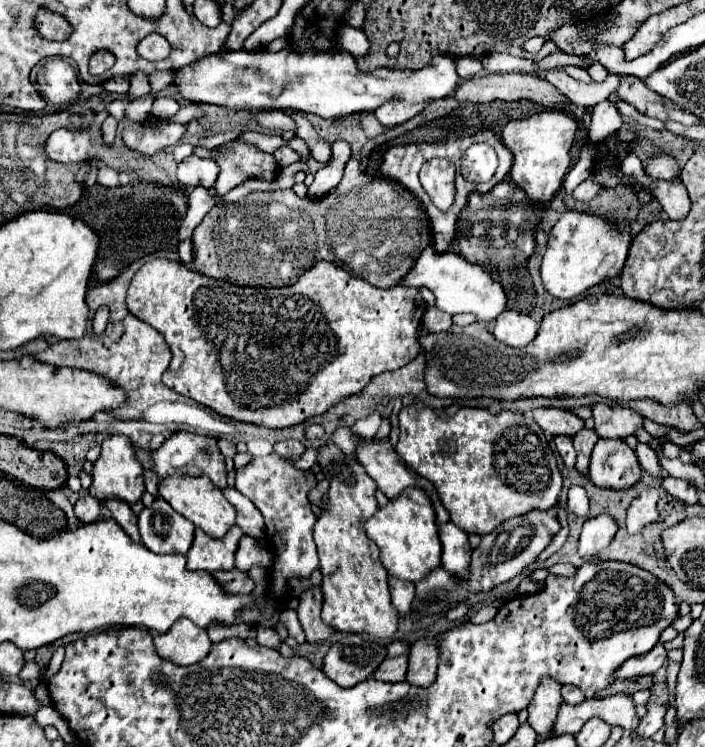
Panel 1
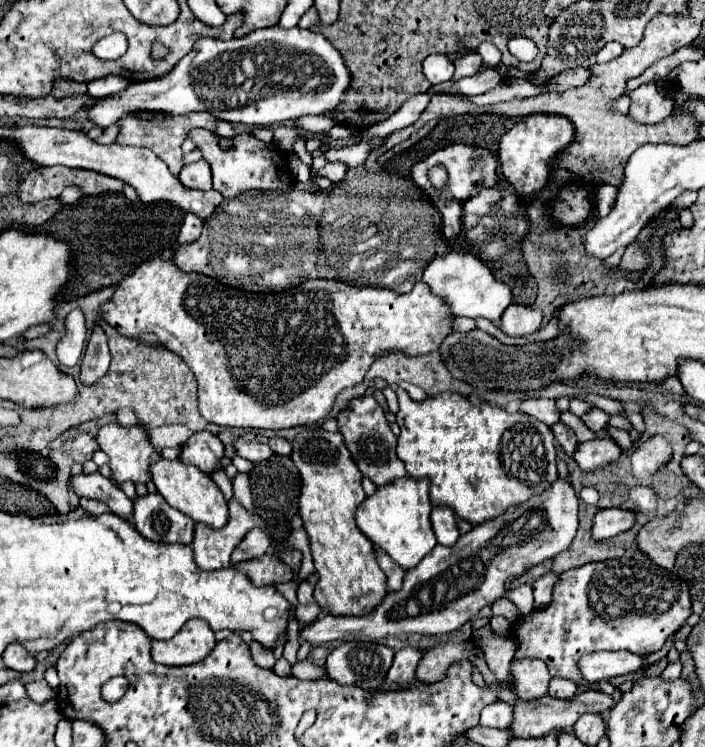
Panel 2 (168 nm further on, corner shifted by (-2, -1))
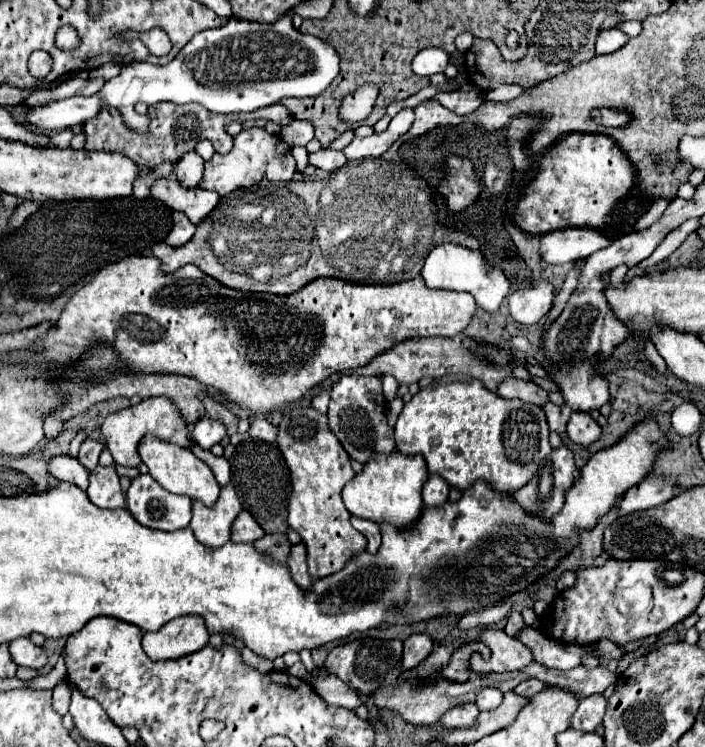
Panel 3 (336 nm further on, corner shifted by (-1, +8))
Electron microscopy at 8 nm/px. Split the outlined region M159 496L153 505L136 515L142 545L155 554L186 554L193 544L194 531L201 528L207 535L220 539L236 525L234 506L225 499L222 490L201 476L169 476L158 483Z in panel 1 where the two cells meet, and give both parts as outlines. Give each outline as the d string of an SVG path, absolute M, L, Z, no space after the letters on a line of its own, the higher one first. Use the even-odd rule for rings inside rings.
M169 476L160 479L158 483L159 496L163 497L179 515L185 517L201 528L207 535L220 539L232 525L236 525L234 506L225 499L222 490L211 482L211 479L201 476Z
M163 497L154 498L153 505L136 515L142 545L155 554L188 553L196 525L179 515Z

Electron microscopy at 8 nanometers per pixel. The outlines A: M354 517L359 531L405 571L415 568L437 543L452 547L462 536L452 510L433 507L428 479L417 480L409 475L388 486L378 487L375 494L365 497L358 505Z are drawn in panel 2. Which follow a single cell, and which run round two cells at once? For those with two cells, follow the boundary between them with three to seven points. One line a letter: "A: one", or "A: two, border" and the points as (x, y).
A: two, border (433, 507), (430, 511), (430, 521), (432, 532), (437, 542)

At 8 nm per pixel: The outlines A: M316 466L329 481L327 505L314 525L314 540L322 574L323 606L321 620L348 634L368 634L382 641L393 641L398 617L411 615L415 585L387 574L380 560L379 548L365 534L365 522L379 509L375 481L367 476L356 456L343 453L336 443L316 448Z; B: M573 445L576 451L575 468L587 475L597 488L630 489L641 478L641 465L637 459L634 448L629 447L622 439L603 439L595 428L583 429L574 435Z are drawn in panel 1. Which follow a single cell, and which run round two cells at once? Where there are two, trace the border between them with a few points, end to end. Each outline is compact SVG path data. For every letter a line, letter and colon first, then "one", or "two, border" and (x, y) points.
A: two, border (388, 574), (387, 586), (391, 604), (400, 614)
B: two, border (600, 438), (590, 451), (586, 473)

